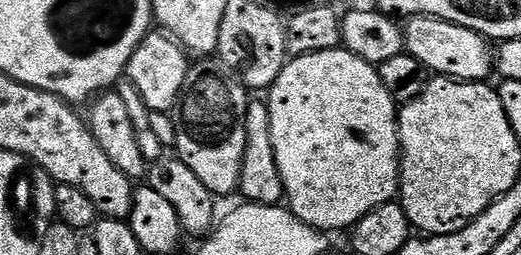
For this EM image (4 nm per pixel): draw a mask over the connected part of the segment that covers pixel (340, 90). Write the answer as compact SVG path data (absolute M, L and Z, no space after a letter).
M344 47L332 51L309 53L303 57L287 60L286 66L274 80L268 90L268 104L270 118L272 119L272 147L276 151L276 167L280 167L280 179L284 190L285 200L288 202L290 212L295 213L305 225L313 229L331 231L330 229L353 230L354 225L364 215L376 211L376 207L387 205L395 200L400 193L400 146L398 143L398 114L399 106L395 105L392 95L388 95L388 87L380 79L377 68L368 64L364 59L352 55Z

